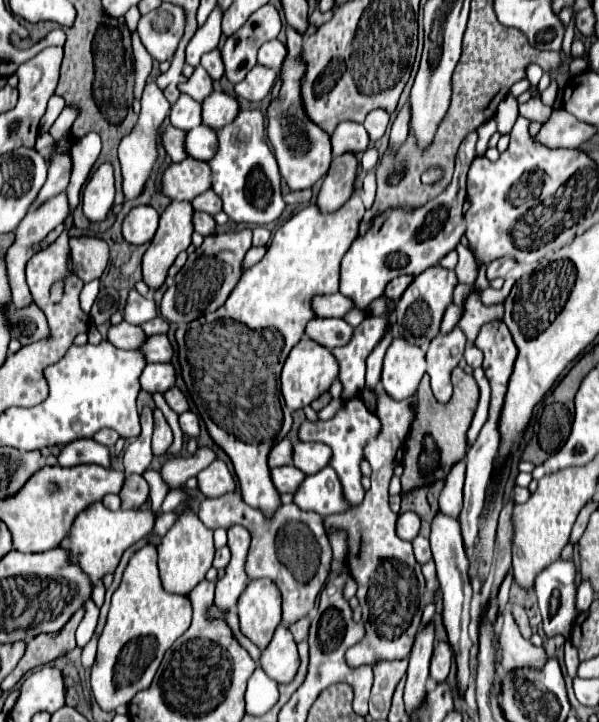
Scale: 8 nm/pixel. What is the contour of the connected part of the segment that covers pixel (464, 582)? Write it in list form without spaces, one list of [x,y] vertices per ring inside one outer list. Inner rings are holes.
[[[436,513],[430,525],[430,549],[432,557],[436,561],[440,591],[444,599],[444,625],[448,629],[450,645],[458,661],[458,687],[464,693],[468,685],[468,651],[472,647],[472,641],[468,637],[468,623],[470,623],[470,599],[472,599],[472,585],[468,579],[468,553],[462,545],[462,535],[458,529],[458,521],[454,517],[448,517],[444,513]]]

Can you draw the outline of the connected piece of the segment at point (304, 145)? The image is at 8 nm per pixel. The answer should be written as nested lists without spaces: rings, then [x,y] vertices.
[[[292,27],[286,29],[286,47],[288,59],[282,65],[282,81],[284,81],[282,93],[268,107],[268,139],[274,145],[276,161],[284,181],[292,191],[302,191],[310,189],[318,179],[322,179],[328,173],[332,153],[330,153],[330,135],[322,133],[322,129],[318,129],[318,125],[314,125],[306,117],[300,103],[300,79],[304,73],[304,63],[300,59],[302,35]]]

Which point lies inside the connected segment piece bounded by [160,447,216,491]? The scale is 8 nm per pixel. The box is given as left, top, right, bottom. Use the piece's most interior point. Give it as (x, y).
(176, 471)

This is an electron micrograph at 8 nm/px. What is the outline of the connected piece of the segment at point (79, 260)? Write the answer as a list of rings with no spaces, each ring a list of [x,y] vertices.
[[[70,237],[70,253],[74,261],[74,273],[82,281],[100,279],[110,257],[108,243],[98,237]]]

